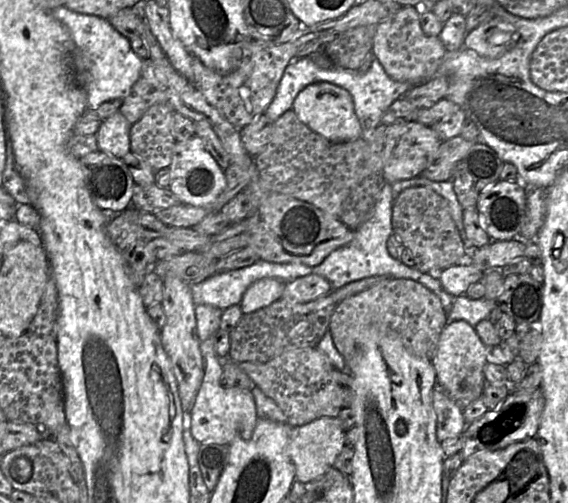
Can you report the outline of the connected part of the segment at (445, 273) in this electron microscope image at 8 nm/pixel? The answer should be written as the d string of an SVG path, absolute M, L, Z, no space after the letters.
M459 263L442 269L436 275L443 289L455 297L466 294L469 286L481 281L484 274L484 271L472 263Z

